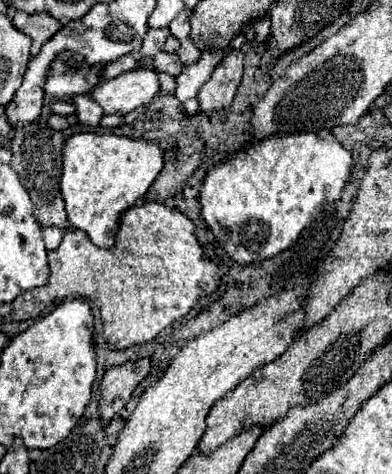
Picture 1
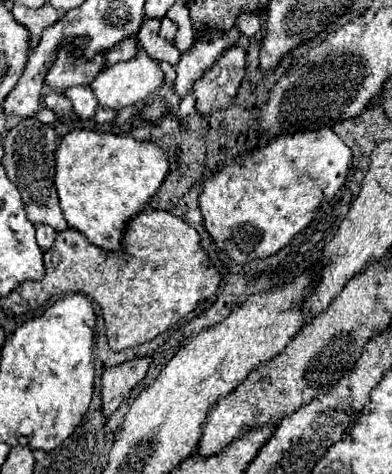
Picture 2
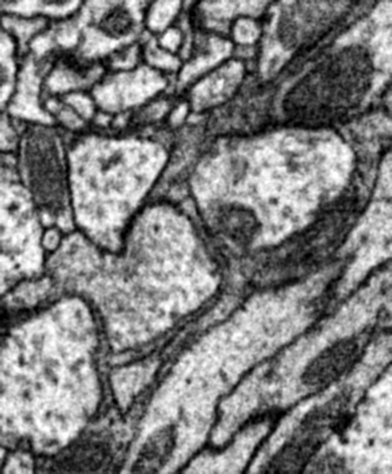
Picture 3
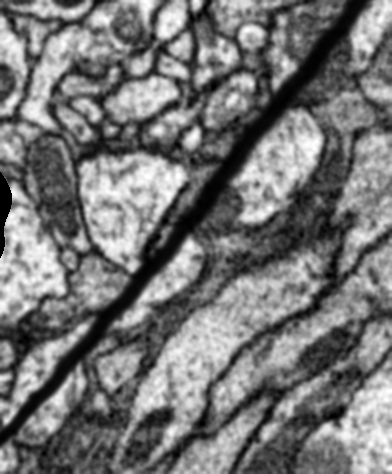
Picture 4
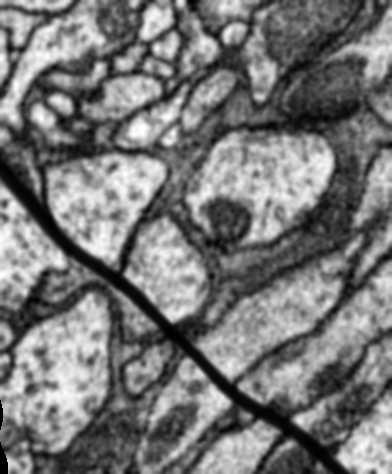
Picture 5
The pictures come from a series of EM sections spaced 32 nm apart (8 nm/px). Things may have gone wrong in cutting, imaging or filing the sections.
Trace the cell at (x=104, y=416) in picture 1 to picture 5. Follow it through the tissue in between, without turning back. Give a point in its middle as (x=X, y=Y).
(x=138, y=375)

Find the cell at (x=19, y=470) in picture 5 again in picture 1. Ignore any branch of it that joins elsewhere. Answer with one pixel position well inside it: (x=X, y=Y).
(x=15, y=464)

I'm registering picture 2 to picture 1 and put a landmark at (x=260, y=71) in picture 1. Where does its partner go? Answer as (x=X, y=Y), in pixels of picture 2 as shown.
(x=261, y=67)

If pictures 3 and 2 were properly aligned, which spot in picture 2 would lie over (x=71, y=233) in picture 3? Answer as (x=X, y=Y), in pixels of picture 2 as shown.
(x=66, y=233)

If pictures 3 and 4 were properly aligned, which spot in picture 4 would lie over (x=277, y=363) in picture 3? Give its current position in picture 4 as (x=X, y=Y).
(x=266, y=348)

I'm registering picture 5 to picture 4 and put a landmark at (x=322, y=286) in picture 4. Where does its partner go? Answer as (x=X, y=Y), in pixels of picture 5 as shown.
(x=326, y=308)

